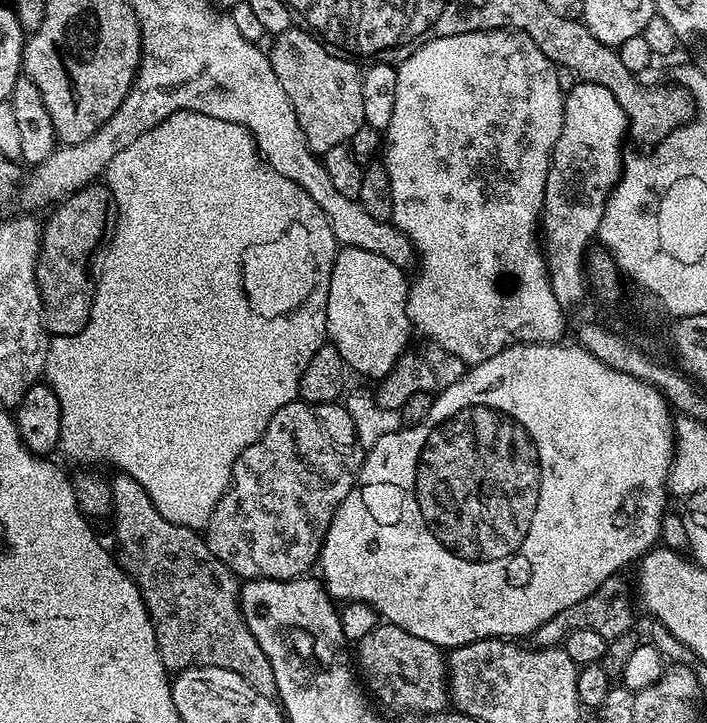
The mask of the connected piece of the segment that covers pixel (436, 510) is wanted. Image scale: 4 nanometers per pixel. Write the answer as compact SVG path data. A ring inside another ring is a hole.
M560 342L555 344L513 344L512 347L494 354L494 358L469 367L459 380L452 381L433 399L430 414L426 414L426 418L422 418L422 422L401 427L400 431L394 434L386 434L386 438L378 438L376 445L367 449L364 464L360 467L360 475L356 478L356 484L350 490L350 494L346 494L346 498L338 506L338 510L328 527L324 545L320 547L318 572L320 568L321 574L319 573L319 575L328 589L329 596L340 602L371 604L387 623L396 624L402 630L406 630L418 638L426 638L426 642L438 645L441 650L453 650L468 643L474 643L476 640L522 638L518 636L524 636L527 632L528 635L535 633L536 628L545 624L550 618L554 618L554 614L566 610L566 606L575 606L578 602L582 602L599 584L606 582L611 576L617 575L621 571L619 568L626 567L631 560L632 563L639 561L644 553L652 551L660 539L662 522L666 515L666 509L669 507L669 505L667 506L668 500L670 501L667 483L668 472L672 468L674 455L674 416L670 411L670 405L663 394L654 386L650 386L638 378L630 378L630 374L622 374L618 370L606 366L606 362L594 358L594 354L590 354L582 347L563 348L562 345L563 343Z

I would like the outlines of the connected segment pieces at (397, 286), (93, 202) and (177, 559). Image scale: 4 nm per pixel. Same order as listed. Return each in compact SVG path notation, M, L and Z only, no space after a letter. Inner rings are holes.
M344 246L336 253L336 261L332 263L330 274L330 290L326 302L326 322L328 323L327 339L342 354L345 365L352 368L360 376L369 376L372 382L379 382L392 367L405 355L408 344L408 332L413 331L408 321L409 277L405 269L394 262L382 258L382 254L374 254L370 250Z
M97 182L64 197L51 209L48 221L43 221L36 281L44 307L44 326L52 336L78 334L90 318L96 293L94 261L114 227L115 210L116 203L107 183Z
M123 474L111 477L112 513L116 518L116 548L118 563L125 574L136 583L144 605L148 607L148 616L152 619L158 654L162 658L169 673L179 674L187 668L221 668L238 674L258 694L275 697L278 682L274 682L274 666L270 666L270 658L262 654L262 646L258 646L258 638L250 634L250 626L246 626L244 615L240 609L241 581L235 572L231 572L223 562L210 550L207 539L197 529L178 526L162 514L154 506L154 502L146 490L134 478Z

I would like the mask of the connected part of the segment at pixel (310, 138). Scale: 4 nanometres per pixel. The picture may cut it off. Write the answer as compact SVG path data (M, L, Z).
M293 26L271 41L272 69L290 100L290 106L302 126L308 149L323 154L338 144L347 145L364 125L362 114L362 68L355 59L324 47L311 31L299 32Z

